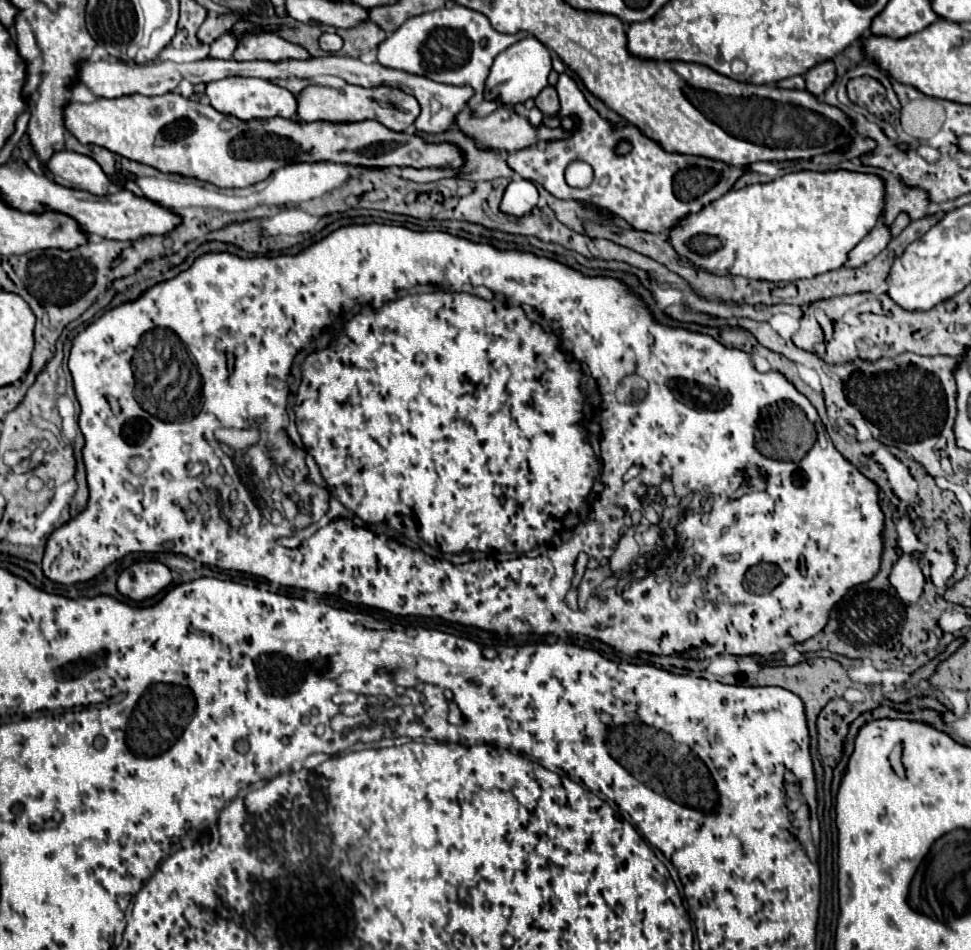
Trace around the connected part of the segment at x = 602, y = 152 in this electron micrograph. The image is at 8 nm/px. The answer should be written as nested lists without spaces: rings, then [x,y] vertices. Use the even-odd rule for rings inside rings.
[[[559,75],[555,89],[559,93],[561,113],[575,113],[581,119],[581,129],[577,131],[577,135],[547,143],[545,147],[527,147],[509,153],[507,163],[521,177],[541,183],[551,195],[559,199],[579,199],[591,207],[601,207],[625,219],[635,229],[667,235],[671,227],[679,225],[685,217],[699,213],[703,207],[725,195],[743,173],[743,169],[729,167],[723,161],[669,153],[633,125],[625,129],[613,129],[609,121],[601,119],[599,113],[589,107],[577,83],[567,75]],[[621,141],[631,143],[631,151],[627,155],[615,153]],[[573,159],[587,161],[595,171],[595,179],[587,189],[573,189],[563,179],[563,171]]]

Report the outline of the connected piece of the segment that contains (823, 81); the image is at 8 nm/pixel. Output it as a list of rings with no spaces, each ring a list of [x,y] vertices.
[[[831,61],[817,63],[805,73],[807,91],[811,91],[815,97],[821,97],[823,91],[833,83],[833,79],[835,79],[835,65]]]

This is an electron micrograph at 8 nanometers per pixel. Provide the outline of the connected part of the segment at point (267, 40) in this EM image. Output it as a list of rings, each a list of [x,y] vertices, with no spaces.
[[[259,33],[243,37],[235,49],[233,59],[235,61],[267,59],[271,63],[279,63],[279,59],[311,59],[311,55],[305,47],[289,43],[275,33]]]

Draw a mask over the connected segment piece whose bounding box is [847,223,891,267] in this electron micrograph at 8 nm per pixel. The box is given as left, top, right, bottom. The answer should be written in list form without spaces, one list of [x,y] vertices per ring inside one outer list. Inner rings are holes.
[[[877,223],[873,231],[849,253],[849,267],[861,267],[873,257],[877,257],[891,241],[891,227],[885,223]]]

